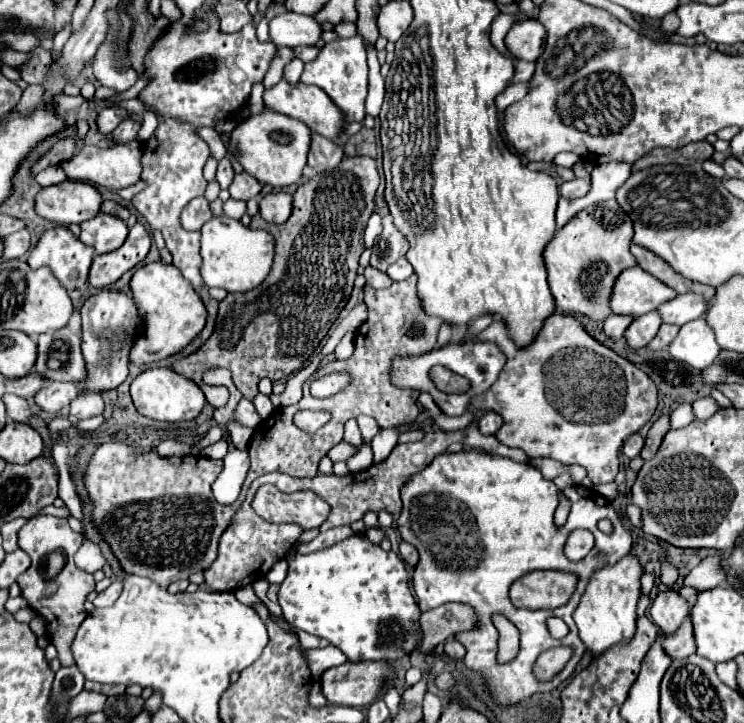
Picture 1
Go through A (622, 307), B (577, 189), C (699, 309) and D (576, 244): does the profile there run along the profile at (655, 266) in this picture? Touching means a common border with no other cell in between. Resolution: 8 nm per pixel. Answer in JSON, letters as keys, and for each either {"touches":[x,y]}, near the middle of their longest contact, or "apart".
{"A":{"touches":[658,279]},"B":"apart","C":{"touches":[696,292]},"D":{"touches":[633,254]}}

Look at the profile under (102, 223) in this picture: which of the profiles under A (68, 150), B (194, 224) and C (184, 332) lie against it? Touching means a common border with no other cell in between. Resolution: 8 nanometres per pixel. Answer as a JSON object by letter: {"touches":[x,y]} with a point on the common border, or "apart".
{"A":"apart","B":"apart","C":"apart"}

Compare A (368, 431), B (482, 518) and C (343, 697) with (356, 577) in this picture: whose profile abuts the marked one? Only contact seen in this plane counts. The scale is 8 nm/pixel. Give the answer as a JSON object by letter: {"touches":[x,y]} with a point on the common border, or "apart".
{"A":"apart","B":{"touches":[417,601]},"C":{"touches":[369,660]}}

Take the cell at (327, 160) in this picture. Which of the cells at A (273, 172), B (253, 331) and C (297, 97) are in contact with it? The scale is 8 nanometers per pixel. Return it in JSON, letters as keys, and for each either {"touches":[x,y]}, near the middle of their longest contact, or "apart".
{"A":{"touches":[310,142]},"B":{"touches":[333,168]},"C":{"touches":[326,137]}}

